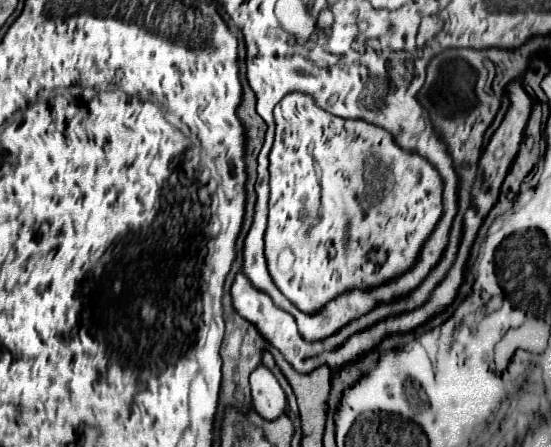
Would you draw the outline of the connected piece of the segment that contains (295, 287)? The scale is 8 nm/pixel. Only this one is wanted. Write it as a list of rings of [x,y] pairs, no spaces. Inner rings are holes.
[[[290,93],[286,95],[274,109],[274,121],[276,121],[276,139],[274,139],[274,145],[272,145],[272,151],[270,151],[270,215],[268,215],[268,229],[266,229],[266,261],[268,261],[268,271],[270,271],[270,277],[272,281],[276,283],[276,287],[302,311],[306,313],[314,313],[318,311],[326,301],[330,301],[332,297],[336,297],[338,293],[346,291],[342,287],[374,287],[374,285],[380,285],[384,281],[388,281],[390,277],[396,277],[400,273],[404,273],[416,259],[418,251],[422,249],[422,243],[424,239],[430,235],[430,231],[434,229],[436,221],[440,219],[442,215],[442,181],[440,181],[440,175],[436,173],[436,169],[424,159],[424,157],[418,157],[414,153],[408,153],[408,151],[402,151],[392,135],[376,125],[370,125],[366,121],[360,121],[360,119],[340,119],[320,107],[314,105],[312,97],[304,97],[304,93]],[[310,145],[324,145],[324,155],[322,157],[328,157],[328,165],[330,165],[330,173],[340,173],[340,165],[352,165],[352,169],[360,169],[360,173],[368,173],[368,169],[376,169],[376,165],[380,165],[380,169],[388,169],[388,173],[392,173],[392,185],[388,185],[388,193],[384,193],[384,201],[376,201],[376,205],[368,205],[368,201],[364,201],[364,177],[348,177],[346,183],[348,185],[348,205],[344,205],[344,193],[340,193],[340,211],[330,211],[328,213],[328,225],[320,225],[320,219],[322,219],[322,213],[320,213],[320,205],[322,205],[322,183],[320,183],[320,175],[318,175],[318,169],[316,169],[316,155],[312,155],[312,149]]]

